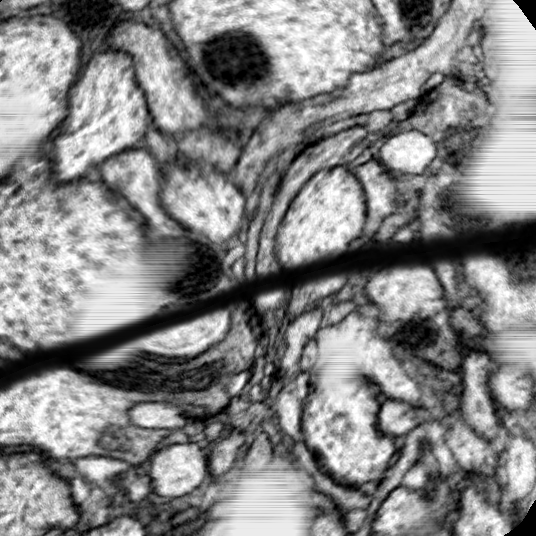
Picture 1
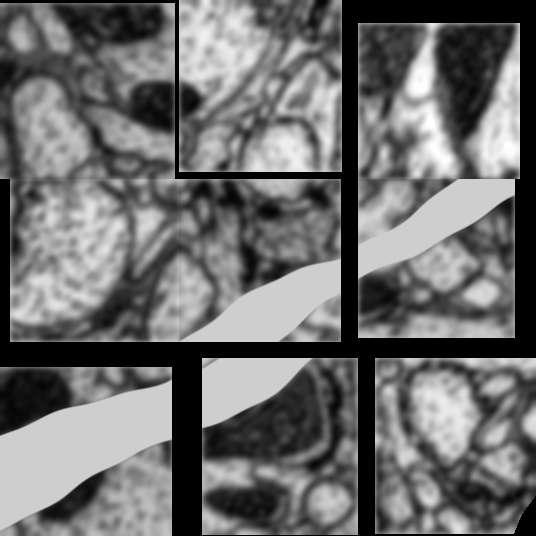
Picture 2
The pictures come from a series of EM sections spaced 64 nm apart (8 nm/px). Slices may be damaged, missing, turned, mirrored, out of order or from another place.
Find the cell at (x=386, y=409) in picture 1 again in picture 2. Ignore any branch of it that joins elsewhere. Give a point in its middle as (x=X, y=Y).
(x=499, y=384)

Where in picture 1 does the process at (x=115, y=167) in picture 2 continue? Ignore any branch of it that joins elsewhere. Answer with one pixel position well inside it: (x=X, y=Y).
(x=224, y=152)

